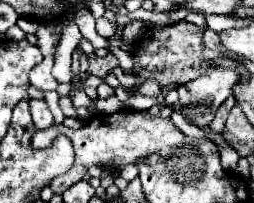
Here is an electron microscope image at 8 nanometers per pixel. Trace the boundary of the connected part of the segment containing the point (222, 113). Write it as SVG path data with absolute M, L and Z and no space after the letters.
M230 96L226 102L222 102L222 106L216 110L216 114L214 114L214 120L210 122L210 128L214 130L214 132L218 132L218 128L224 128L224 122L226 122L226 118L228 118L228 112L232 110L236 106L236 98L234 96Z

